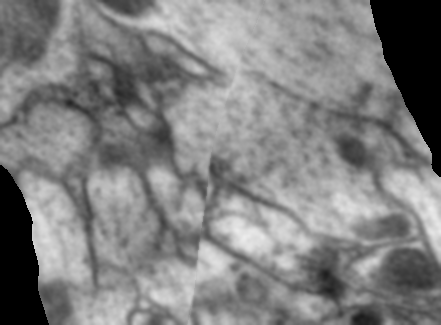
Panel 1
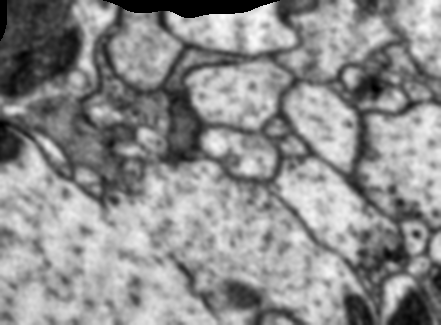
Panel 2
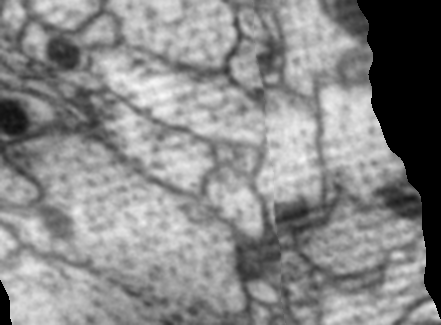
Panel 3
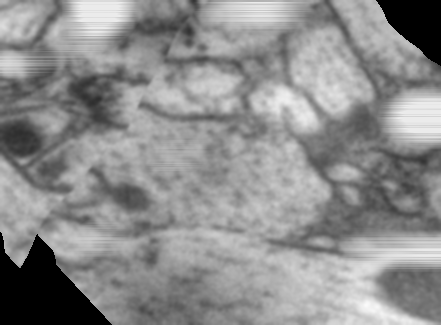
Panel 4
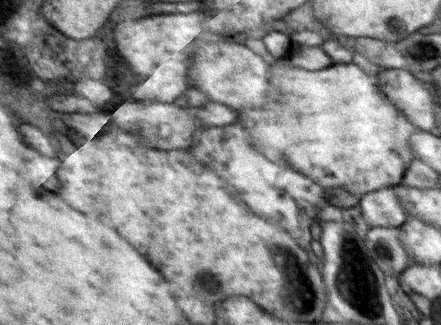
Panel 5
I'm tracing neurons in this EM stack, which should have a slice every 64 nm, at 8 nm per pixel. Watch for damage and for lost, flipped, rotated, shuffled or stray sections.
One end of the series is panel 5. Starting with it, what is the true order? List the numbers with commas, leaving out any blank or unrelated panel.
5, 2, 1, 4, 3

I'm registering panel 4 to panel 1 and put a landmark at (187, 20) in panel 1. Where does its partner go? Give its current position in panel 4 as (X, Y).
(347, 283)

